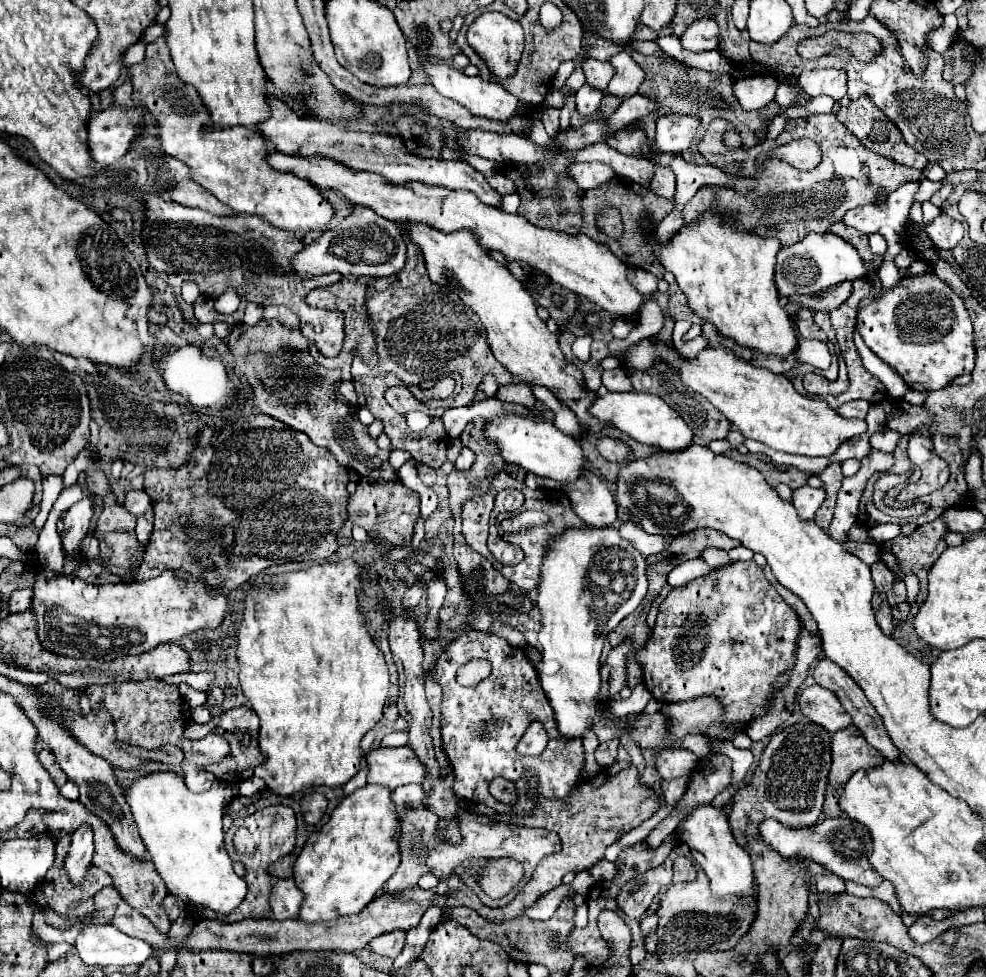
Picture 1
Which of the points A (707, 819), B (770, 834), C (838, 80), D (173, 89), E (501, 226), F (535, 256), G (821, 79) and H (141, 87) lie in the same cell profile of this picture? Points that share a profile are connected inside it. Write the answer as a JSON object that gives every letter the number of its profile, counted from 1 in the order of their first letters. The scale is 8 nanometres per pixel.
{"A":1,"B":2,"C":3,"D":4,"E":5,"F":5,"G":3,"H":4}

